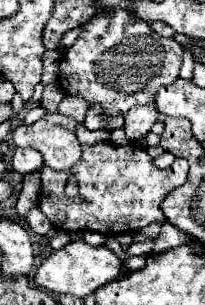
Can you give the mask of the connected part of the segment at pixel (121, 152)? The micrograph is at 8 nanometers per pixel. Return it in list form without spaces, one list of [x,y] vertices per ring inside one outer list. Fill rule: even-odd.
[[[103,142],[83,146],[81,152],[81,160],[71,168],[71,172],[51,172],[47,166],[41,172],[43,194],[39,194],[39,208],[57,230],[115,236],[141,230],[153,222],[165,224],[161,200],[171,190],[185,184],[189,164],[183,158],[177,158],[167,170],[159,170],[153,168],[153,158],[137,142],[127,146]],[[71,176],[79,184],[79,194],[75,198],[65,196],[65,178]]]

